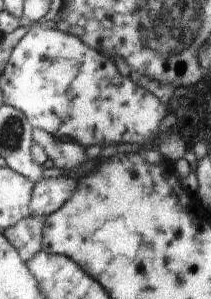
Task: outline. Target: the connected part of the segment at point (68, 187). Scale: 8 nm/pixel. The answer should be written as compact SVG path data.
M66 176L38 180L34 184L30 198L29 208L32 217L47 216L62 207L76 189L77 181Z

